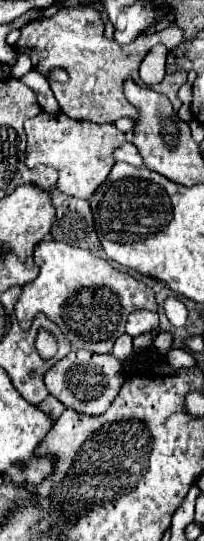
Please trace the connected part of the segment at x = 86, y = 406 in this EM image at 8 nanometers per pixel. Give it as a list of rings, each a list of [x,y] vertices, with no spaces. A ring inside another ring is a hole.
[[[70,351],[64,359],[56,361],[44,373],[44,385],[48,387],[50,395],[56,397],[66,409],[84,413],[84,415],[102,415],[110,403],[114,401],[116,393],[120,391],[122,383],[126,381],[122,363],[114,355],[98,355],[92,351]]]

